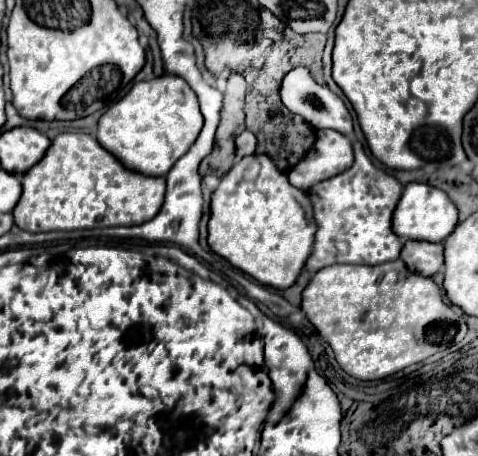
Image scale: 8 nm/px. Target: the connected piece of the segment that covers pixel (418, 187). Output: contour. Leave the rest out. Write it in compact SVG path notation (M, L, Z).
M407 183L403 187L403 193L391 219L391 229L395 229L395 235L403 239L421 239L439 243L453 231L455 225L457 225L457 209L441 189L425 183Z

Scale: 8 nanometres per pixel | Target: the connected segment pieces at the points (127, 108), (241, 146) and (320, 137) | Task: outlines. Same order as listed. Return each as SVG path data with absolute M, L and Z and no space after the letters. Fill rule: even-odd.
M163 75L151 81L135 83L119 103L109 107L99 119L95 139L129 171L143 175L165 175L195 143L201 127L203 115L193 89L181 77Z
M243 131L241 135L237 135L235 137L235 149L237 149L235 159L239 161L241 157L251 155L255 151L255 145L257 145L257 139L255 139L255 135L251 131Z
M319 129L311 151L289 171L289 183L299 189L345 171L353 163L353 141L339 131Z

